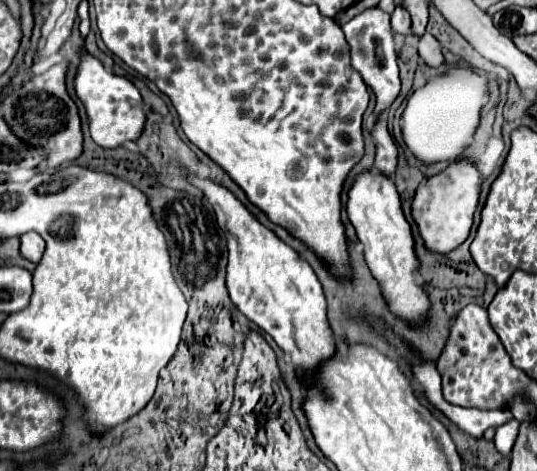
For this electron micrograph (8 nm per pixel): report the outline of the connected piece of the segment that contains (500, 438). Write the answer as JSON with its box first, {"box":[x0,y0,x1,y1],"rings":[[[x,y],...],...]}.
{"box":[494,419,519,451],"rings":[[[511,419],[496,429],[494,444],[498,444],[499,451],[511,451],[513,443],[517,439],[517,433],[519,433],[519,421]]]}

